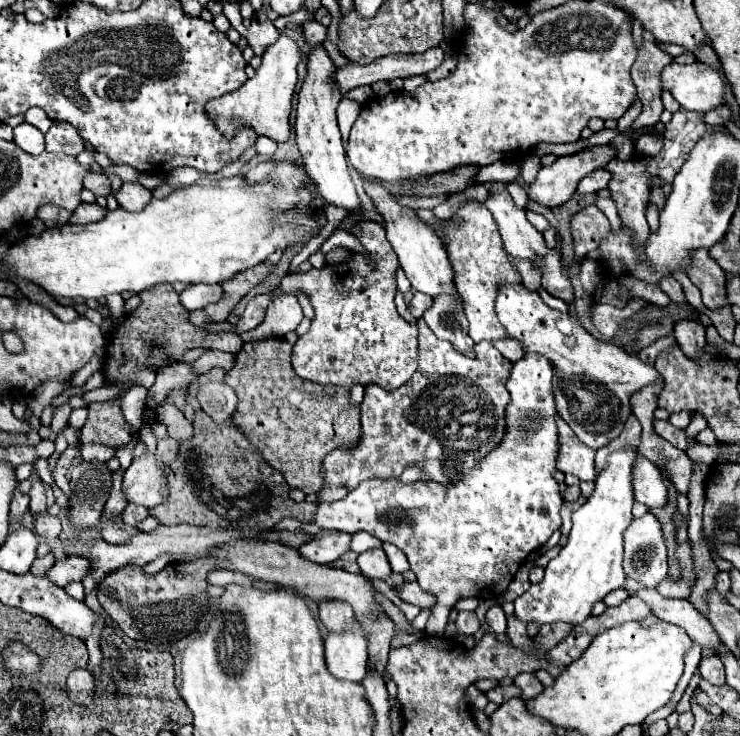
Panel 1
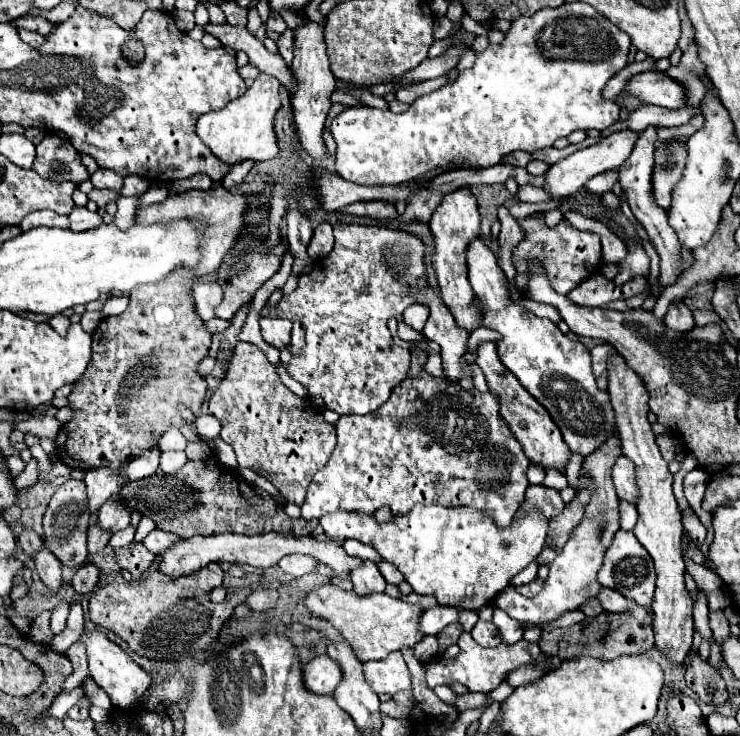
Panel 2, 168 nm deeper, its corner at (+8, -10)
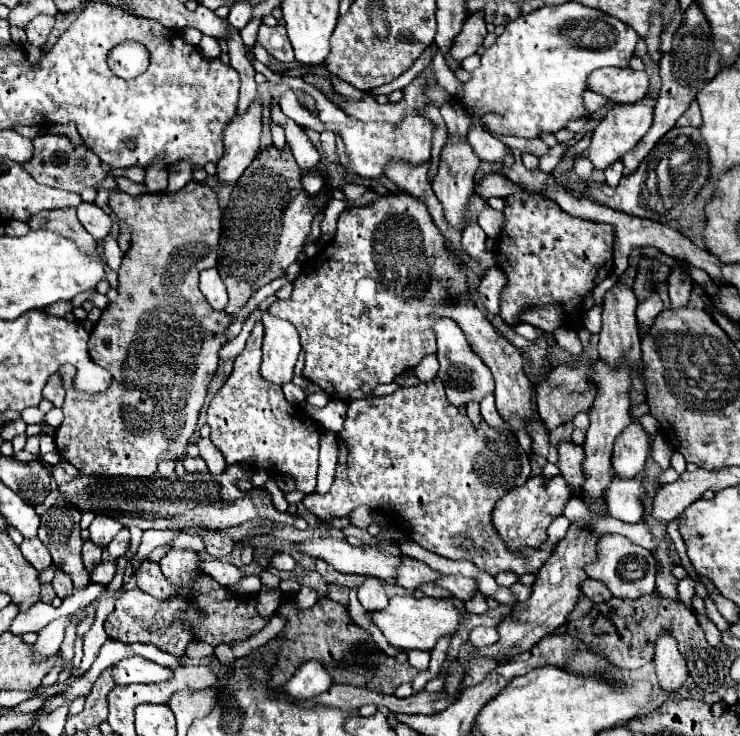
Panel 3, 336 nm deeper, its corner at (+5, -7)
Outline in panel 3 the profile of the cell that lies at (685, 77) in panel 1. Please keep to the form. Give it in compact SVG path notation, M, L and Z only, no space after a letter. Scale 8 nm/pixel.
M599 68L589 76L589 88L607 96L611 102L633 104L647 96L649 92L649 76L645 72L635 72L631 68Z

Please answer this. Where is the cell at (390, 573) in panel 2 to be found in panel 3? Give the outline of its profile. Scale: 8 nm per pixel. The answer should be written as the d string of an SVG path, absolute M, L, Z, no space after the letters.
M401 556L399 568L395 568L397 584L409 590L415 590L425 582L435 582L435 578L439 578L439 572L431 570L425 562L419 562L409 556Z

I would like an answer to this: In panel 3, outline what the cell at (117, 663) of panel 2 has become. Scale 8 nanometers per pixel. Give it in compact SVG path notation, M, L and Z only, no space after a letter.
M129 656L111 666L111 676L117 686L129 684L151 684L171 678L169 668L159 666L143 656Z

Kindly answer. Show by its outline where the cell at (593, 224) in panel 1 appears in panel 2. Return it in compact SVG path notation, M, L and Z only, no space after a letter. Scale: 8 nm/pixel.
M532 213L524 219L516 219L520 229L522 229L522 241L516 245L512 261L516 267L516 287L520 293L526 295L528 291L528 269L526 265L530 261L544 263L546 269L544 273L548 275L548 281L552 289L560 295L570 293L578 283L594 275L602 263L602 253L600 253L600 237L590 231L578 231L574 229L566 219L562 219L556 227L542 225L542 213Z

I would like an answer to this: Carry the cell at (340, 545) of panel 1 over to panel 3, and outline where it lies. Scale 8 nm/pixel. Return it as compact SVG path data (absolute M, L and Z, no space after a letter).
M275 554L271 558L271 566L277 570L295 570L295 558L291 554Z

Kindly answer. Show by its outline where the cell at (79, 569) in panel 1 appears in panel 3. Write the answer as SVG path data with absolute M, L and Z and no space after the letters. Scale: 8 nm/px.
M101 560L101 562L93 568L93 572L91 572L91 582L97 582L97 584L107 586L107 584L113 580L115 570L117 570L117 564L115 564L115 562Z

